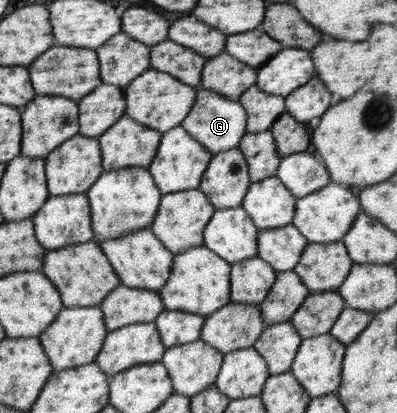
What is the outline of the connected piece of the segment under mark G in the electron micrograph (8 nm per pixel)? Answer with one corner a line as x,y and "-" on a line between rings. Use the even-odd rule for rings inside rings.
199,88
193,110
184,120
182,127
215,155
239,148
241,140
248,133
248,119
248,111
240,102
223,98
221,94
217,94
213,90

